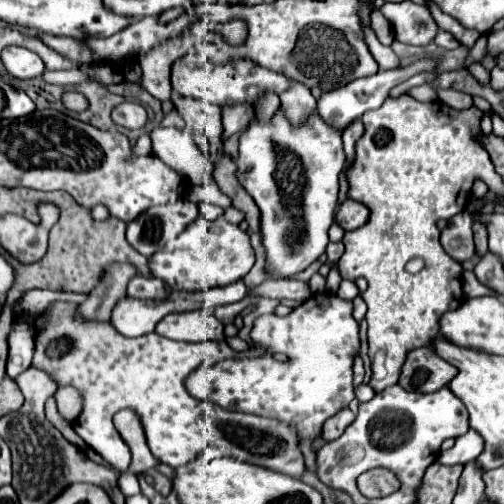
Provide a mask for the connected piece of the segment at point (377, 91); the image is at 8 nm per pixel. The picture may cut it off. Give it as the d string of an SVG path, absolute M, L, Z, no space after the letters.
M424 60L424 62L416 62L412 66L404 66L404 68L396 68L396 70L378 70L374 76L368 76L368 78L358 78L358 80L352 80L350 84L344 84L342 88L334 88L330 92L324 92L320 98L318 98L318 112L320 116L334 128L340 128L344 130L352 120L360 118L366 110L376 110L382 106L382 102L388 98L388 92L408 80L410 76L422 72L422 70L436 70L436 60Z

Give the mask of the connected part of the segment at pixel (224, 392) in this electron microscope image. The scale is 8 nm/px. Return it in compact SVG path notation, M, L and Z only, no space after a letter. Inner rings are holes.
M314 294L302 306L292 310L288 316L266 314L254 320L250 330L250 350L254 346L262 346L266 352L258 358L230 358L218 364L202 364L186 378L186 390L206 402L214 402L228 410L240 410L256 416L274 418L278 422L290 424L296 432L300 442L316 440L322 434L322 424L334 416L336 412L348 408L354 398L352 390L352 358L360 350L358 340L358 322L352 318L352 302L342 300L332 294ZM284 352L290 360L276 362L274 354Z

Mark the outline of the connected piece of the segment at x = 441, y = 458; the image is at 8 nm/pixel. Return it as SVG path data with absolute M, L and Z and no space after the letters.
M472 428L456 438L456 444L450 450L440 451L437 460L444 465L465 465L466 462L476 460L482 454L484 440L480 434L476 434Z

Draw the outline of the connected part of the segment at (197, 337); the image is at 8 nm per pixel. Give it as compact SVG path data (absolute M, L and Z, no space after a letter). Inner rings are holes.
M194 310L168 314L156 324L156 332L170 340L182 342L206 342L206 340L222 340L224 326L216 320L210 310Z

